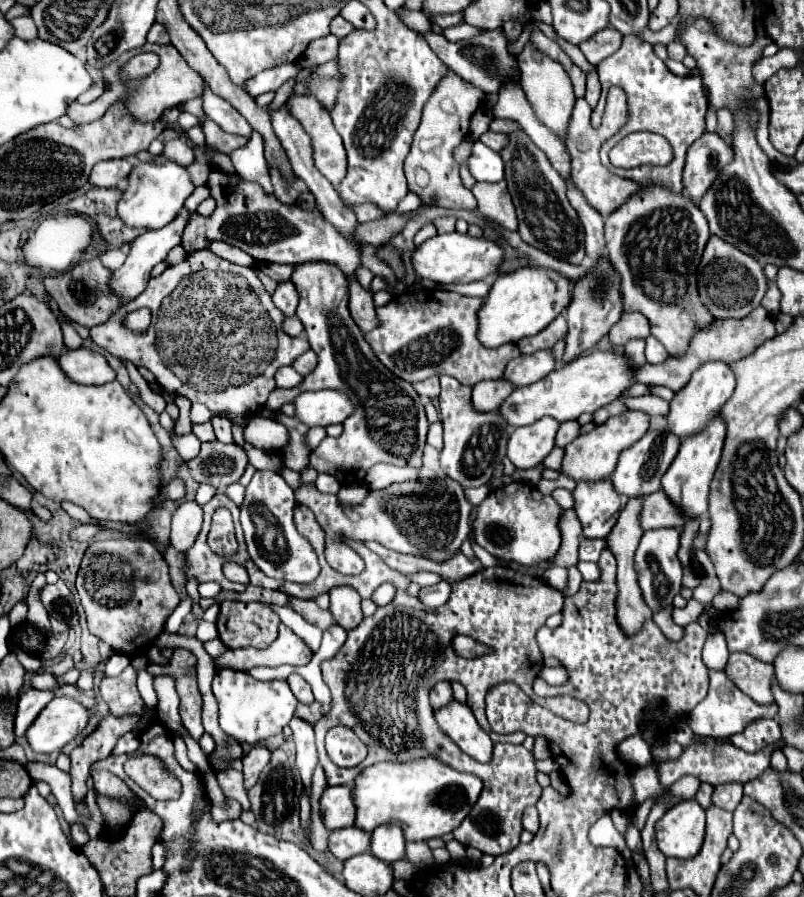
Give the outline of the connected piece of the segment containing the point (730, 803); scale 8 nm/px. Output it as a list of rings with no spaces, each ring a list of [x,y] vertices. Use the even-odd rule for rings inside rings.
[[[724,782],[718,784],[712,792],[712,804],[722,810],[734,810],[738,802],[742,800],[742,784],[740,782]]]

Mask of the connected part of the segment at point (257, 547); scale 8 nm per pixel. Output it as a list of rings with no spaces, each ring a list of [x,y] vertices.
[[[260,470],[252,476],[244,502],[240,506],[240,524],[246,538],[246,548],[252,562],[270,578],[308,584],[318,576],[318,558],[306,538],[302,538],[294,526],[294,490],[284,482],[278,472]]]

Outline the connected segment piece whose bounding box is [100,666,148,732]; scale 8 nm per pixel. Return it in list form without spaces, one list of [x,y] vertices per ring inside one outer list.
[[[128,666],[120,676],[104,676],[100,682],[100,696],[110,706],[110,712],[116,718],[124,718],[130,714],[140,716],[136,732],[142,732],[148,726],[144,702],[136,688],[136,670],[132,666]]]

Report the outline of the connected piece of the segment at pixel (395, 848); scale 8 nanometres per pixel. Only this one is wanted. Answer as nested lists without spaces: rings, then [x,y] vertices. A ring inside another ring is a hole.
[[[382,824],[372,832],[370,852],[384,862],[396,862],[406,856],[404,844],[404,832],[398,824]]]

